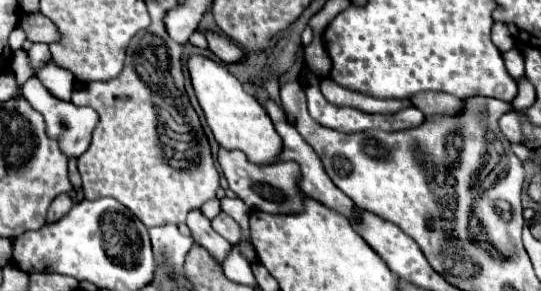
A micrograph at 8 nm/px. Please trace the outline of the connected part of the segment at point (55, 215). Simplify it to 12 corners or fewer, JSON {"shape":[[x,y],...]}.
{"shape":[[60,194],[48,208],[46,222],[56,222],[72,208],[68,194]]}

